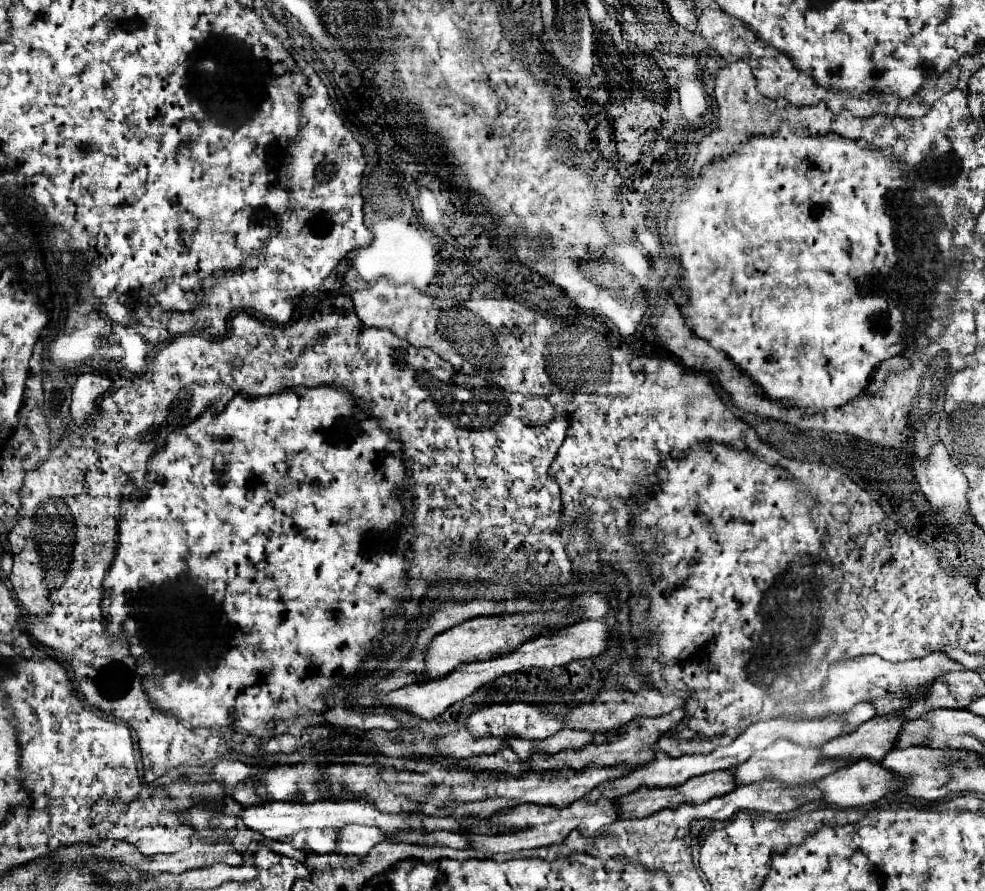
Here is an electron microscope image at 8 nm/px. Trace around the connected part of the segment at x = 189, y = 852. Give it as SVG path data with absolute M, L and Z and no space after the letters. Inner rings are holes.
M192 837L190 847L170 853L170 855L154 855L154 857L142 857L142 871L144 873L184 873L188 869L204 869L216 863L226 865L240 865L242 857L238 851L234 851L228 841L222 843L202 843L196 837Z

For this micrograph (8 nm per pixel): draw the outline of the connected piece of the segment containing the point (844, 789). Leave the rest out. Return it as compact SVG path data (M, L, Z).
M854 763L854 767L842 767L818 781L814 785L822 793L822 801L828 805L838 805L842 809L848 807L858 807L858 805L868 805L872 801L878 801L890 791L896 791L900 787L900 779L892 775L890 771L884 771L880 763Z

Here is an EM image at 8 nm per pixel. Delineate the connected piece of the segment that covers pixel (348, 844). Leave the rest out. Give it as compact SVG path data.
M346 825L338 831L336 841L336 853L340 855L356 855L364 859L370 849L382 841L386 841L388 835L378 827L364 827L364 825Z

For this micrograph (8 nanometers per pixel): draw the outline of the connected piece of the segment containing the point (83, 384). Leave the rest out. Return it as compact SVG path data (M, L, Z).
M88 371L78 375L78 381L72 389L72 403L70 403L72 417L82 419L84 423L86 417L98 413L96 401L104 391L108 391L110 385L112 385L110 377L100 371Z

